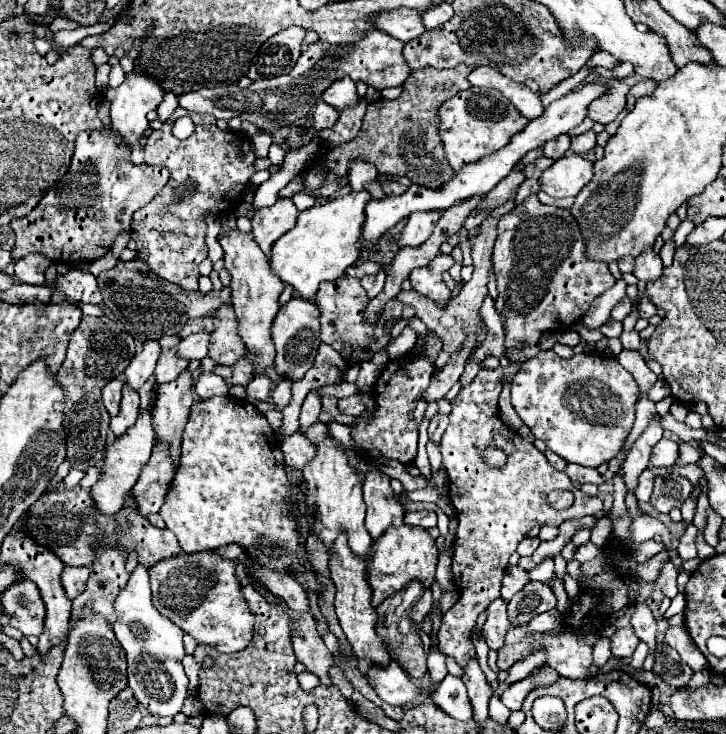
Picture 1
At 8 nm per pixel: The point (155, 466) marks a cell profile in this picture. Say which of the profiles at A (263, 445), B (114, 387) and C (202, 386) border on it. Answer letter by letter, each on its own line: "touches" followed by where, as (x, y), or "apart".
A: touches (167, 490)
B: apart
C: apart

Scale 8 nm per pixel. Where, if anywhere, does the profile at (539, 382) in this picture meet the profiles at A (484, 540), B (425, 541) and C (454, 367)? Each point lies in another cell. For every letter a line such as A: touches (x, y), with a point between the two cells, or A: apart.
A: touches (516, 372)
B: apart
C: apart

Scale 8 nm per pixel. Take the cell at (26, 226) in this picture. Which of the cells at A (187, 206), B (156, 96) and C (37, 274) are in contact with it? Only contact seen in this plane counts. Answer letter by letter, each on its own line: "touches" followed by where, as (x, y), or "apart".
A: touches (157, 193)
B: touches (119, 136)
C: touches (38, 255)

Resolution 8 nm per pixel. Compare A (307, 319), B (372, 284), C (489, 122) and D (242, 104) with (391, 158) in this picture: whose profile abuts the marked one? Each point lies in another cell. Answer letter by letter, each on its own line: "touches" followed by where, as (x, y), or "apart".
A: apart
B: apart
C: touches (438, 127)
D: touches (406, 78)

